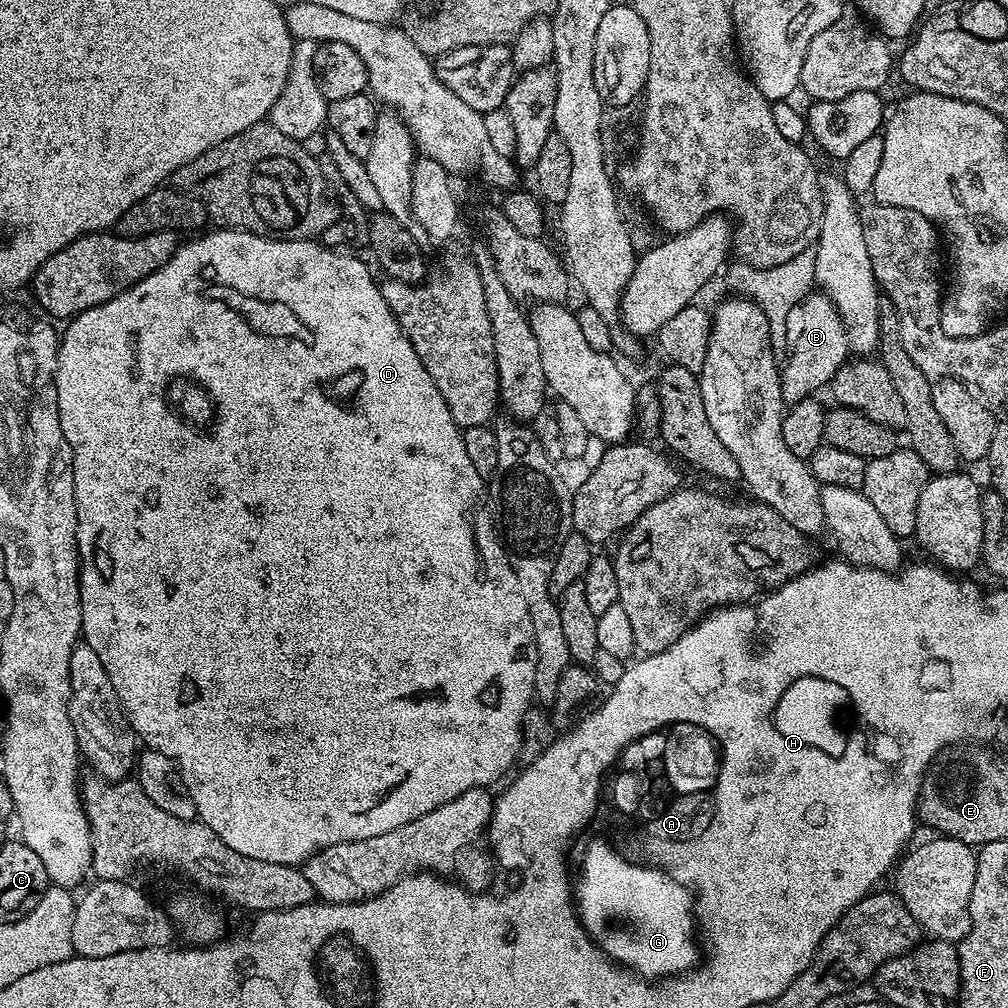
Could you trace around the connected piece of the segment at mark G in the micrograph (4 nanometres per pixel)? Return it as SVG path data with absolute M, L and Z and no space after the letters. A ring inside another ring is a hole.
M604 840L590 841L580 860L580 877L577 880L575 877L574 880L574 903L588 936L617 964L649 982L692 971L702 956L692 893L681 886L669 872L663 872L647 863L635 864L615 848L615 843L612 844L607 844Z

